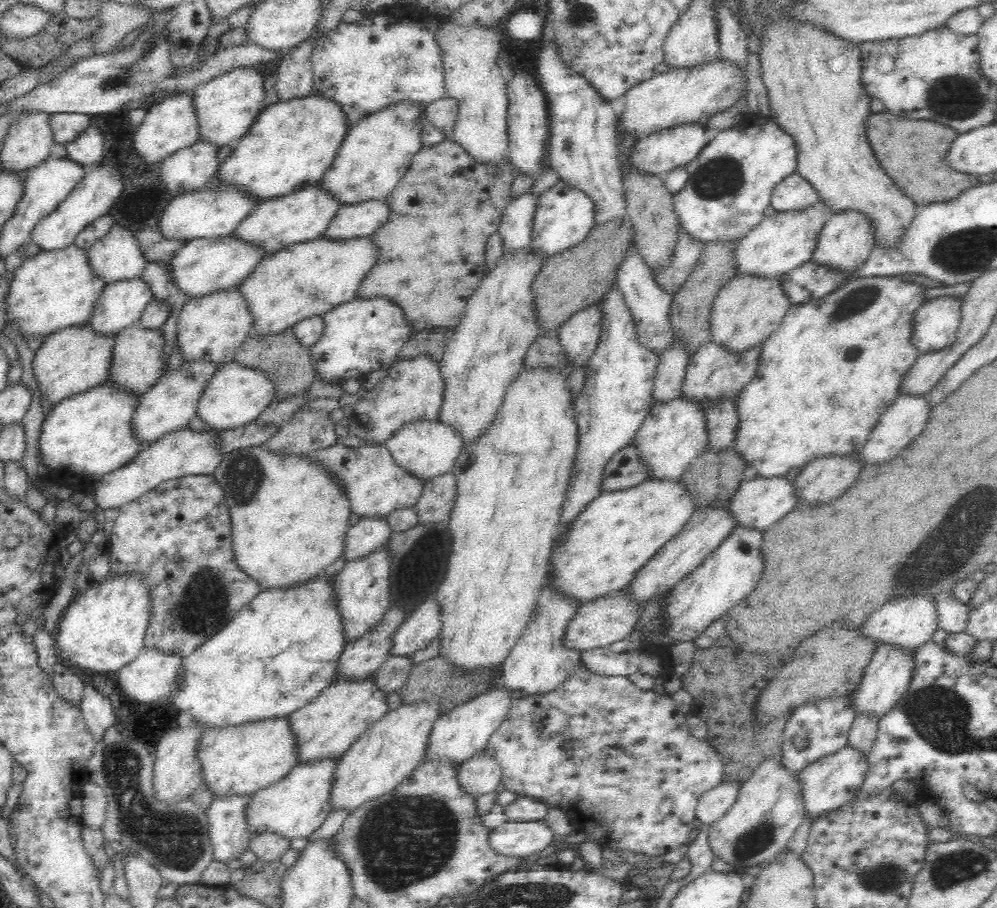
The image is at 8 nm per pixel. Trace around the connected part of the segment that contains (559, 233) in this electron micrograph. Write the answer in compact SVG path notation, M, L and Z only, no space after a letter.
M558 179L541 195L539 206L534 214L534 226L532 226L531 242L529 244L534 251L546 253L550 256L560 252L573 244L580 242L591 230L596 218L595 201L580 188L575 188L570 181Z

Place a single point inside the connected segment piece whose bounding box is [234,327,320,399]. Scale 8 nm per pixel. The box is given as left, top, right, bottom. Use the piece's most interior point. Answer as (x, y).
(281, 353)

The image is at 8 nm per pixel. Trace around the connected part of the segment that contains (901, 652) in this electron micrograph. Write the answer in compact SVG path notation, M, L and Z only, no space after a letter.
M879 644L874 657L867 666L862 683L854 690L854 705L856 713L880 713L882 716L888 712L893 704L909 690L912 678L915 676L917 650L909 650L898 644Z

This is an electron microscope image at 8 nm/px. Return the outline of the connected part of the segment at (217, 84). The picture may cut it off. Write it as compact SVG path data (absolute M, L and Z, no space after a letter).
M254 65L235 66L228 72L223 72L190 92L194 97L200 136L219 148L229 145L232 140L242 138L254 124L260 114L261 102L264 100L264 72Z

